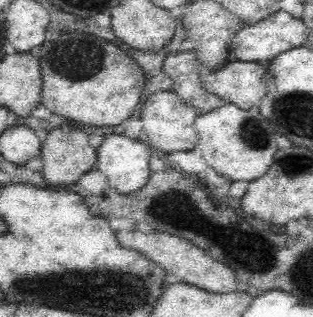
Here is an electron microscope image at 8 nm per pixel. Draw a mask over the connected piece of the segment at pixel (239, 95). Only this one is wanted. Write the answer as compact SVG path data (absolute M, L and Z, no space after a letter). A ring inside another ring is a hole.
M226 62L223 67L212 72L204 72L201 77L201 84L210 93L222 98L226 103L236 104L243 110L258 107L263 97L267 94L265 82L266 65L258 62Z

